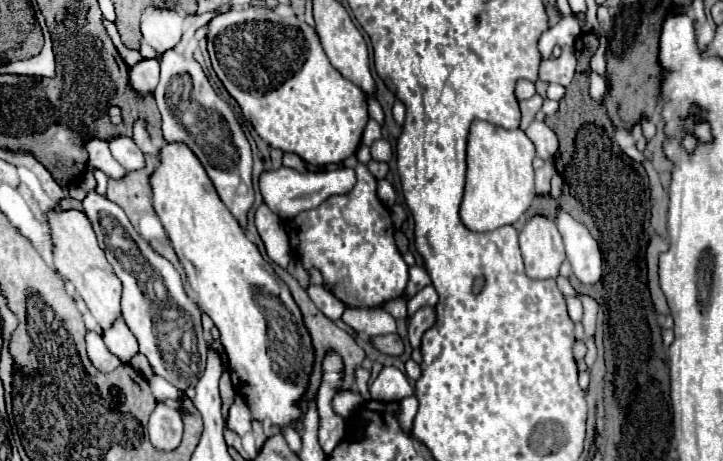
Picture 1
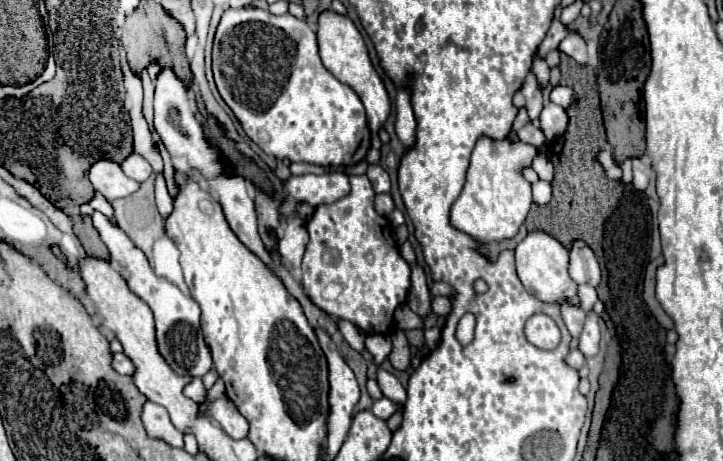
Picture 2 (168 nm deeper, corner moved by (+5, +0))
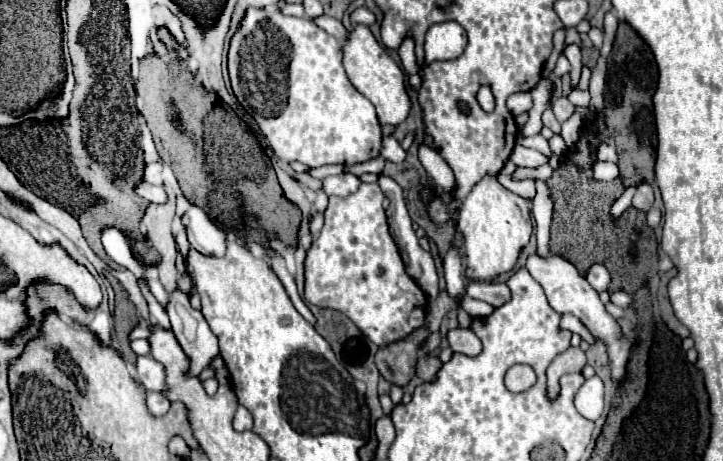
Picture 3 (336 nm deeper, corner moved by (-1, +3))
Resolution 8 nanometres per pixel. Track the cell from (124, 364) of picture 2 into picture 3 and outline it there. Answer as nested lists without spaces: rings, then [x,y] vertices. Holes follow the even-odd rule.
[[[143,355],[137,357],[137,379],[147,391],[163,391],[165,389],[165,371],[161,363],[153,361],[153,357]]]

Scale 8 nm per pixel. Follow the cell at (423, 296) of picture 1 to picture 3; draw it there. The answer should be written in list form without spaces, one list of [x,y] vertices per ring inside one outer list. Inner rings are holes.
[[[463,297],[461,299],[461,309],[465,309],[471,317],[477,317],[477,315],[489,315],[493,311],[493,307],[485,301],[477,301],[477,299],[471,299],[471,297]]]

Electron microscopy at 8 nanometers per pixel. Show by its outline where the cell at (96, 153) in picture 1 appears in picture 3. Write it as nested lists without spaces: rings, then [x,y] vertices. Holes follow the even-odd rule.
[[[139,181],[135,185],[135,193],[141,195],[143,199],[151,201],[151,203],[165,203],[167,201],[163,187],[157,187],[157,185],[151,185],[151,183],[145,183],[145,181]]]

